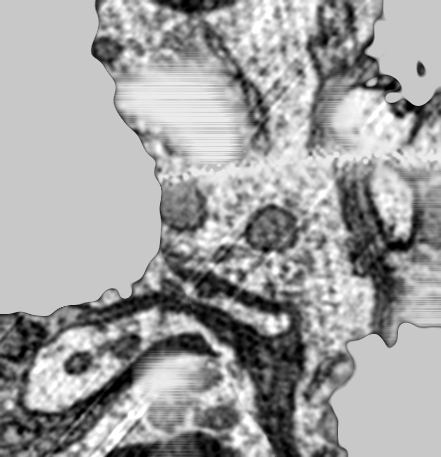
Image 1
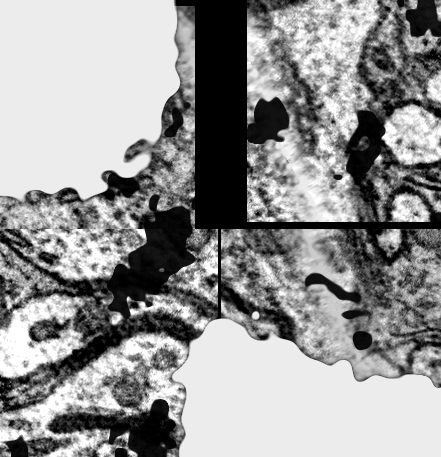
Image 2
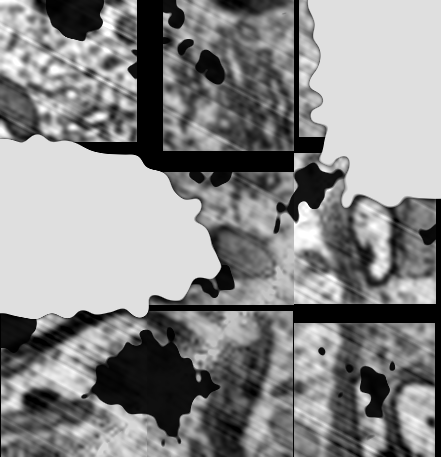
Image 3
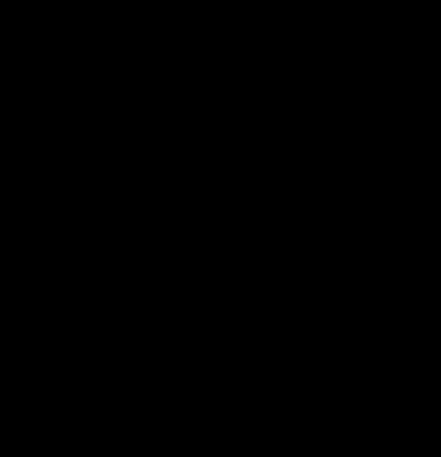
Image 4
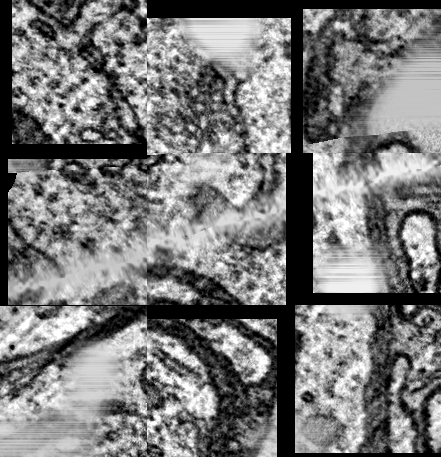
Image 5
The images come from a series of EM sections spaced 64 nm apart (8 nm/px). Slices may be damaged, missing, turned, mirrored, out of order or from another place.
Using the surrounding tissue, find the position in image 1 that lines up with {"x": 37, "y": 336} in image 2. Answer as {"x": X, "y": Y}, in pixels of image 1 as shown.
{"x": 69, "y": 372}

